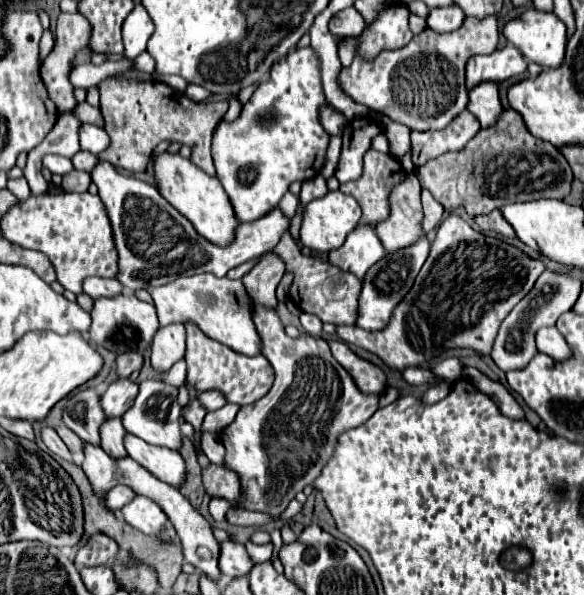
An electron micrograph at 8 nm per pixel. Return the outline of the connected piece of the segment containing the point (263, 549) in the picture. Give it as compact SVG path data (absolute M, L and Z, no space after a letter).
M247 541L245 547L247 547L247 553L251 555L251 559L253 559L255 563L263 563L263 561L271 559L273 543L267 543L267 545L255 545L255 543Z

